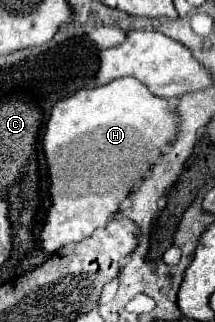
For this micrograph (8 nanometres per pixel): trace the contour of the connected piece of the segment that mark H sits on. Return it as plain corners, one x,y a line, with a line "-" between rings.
132,77
114,79
102,87
82,89
72,97
58,101
52,107
52,115
46,123
42,147
50,177
50,207
46,211
44,225
40,229
40,249
44,253
56,253
68,243
82,241
112,221
120,203
130,195
130,187
140,183
148,175
150,167
160,157
160,147
174,141
178,131
178,117
168,107
166,99
154,97
146,85

